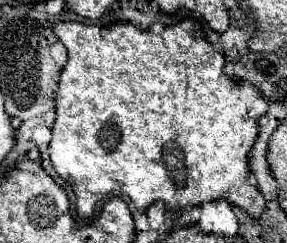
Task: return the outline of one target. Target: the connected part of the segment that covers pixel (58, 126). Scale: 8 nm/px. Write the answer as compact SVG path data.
M60 21L54 23L54 33L58 39L64 43L68 49L68 63L64 65L58 81L58 97L56 97L56 121L52 127L52 141L48 145L48 153L52 159L54 169L58 175L72 187L76 195L76 205L78 205L78 215L80 217L92 217L94 207L100 199L104 199L110 191L120 191L126 193L134 205L140 211L146 211L154 201L164 201L168 209L182 209L186 205L200 205L212 199L228 199L230 203L246 209L248 215L258 217L264 211L264 197L262 193L250 185L248 175L248 151L252 149L258 133L258 117L268 111L268 101L260 93L260 89L248 81L238 81L234 83L226 73L224 73L224 55L214 49L214 45L202 35L202 27L198 21L180 21L180 25L170 25L166 27L160 35L150 33L150 29L138 29L130 23L116 23L108 27L98 27L98 25L84 25L76 21Z

